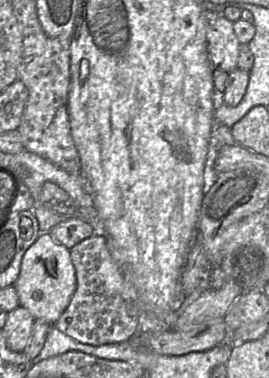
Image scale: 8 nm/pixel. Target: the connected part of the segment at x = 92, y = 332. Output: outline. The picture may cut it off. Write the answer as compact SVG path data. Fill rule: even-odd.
M93 235L84 239L70 249L70 256L76 273L76 289L69 305L55 322L55 328L92 346L124 342L136 335L142 320L136 294L112 258L105 238Z

